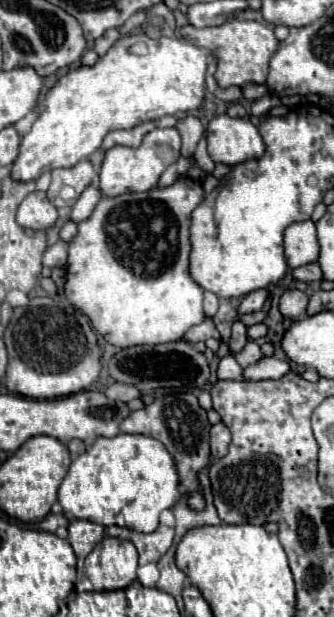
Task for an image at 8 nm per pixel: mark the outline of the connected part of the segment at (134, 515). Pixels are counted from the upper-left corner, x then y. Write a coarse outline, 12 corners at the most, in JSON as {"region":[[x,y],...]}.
{"region":[[99,437],[59,487],[67,519],[153,533],[181,499],[161,441]]}

